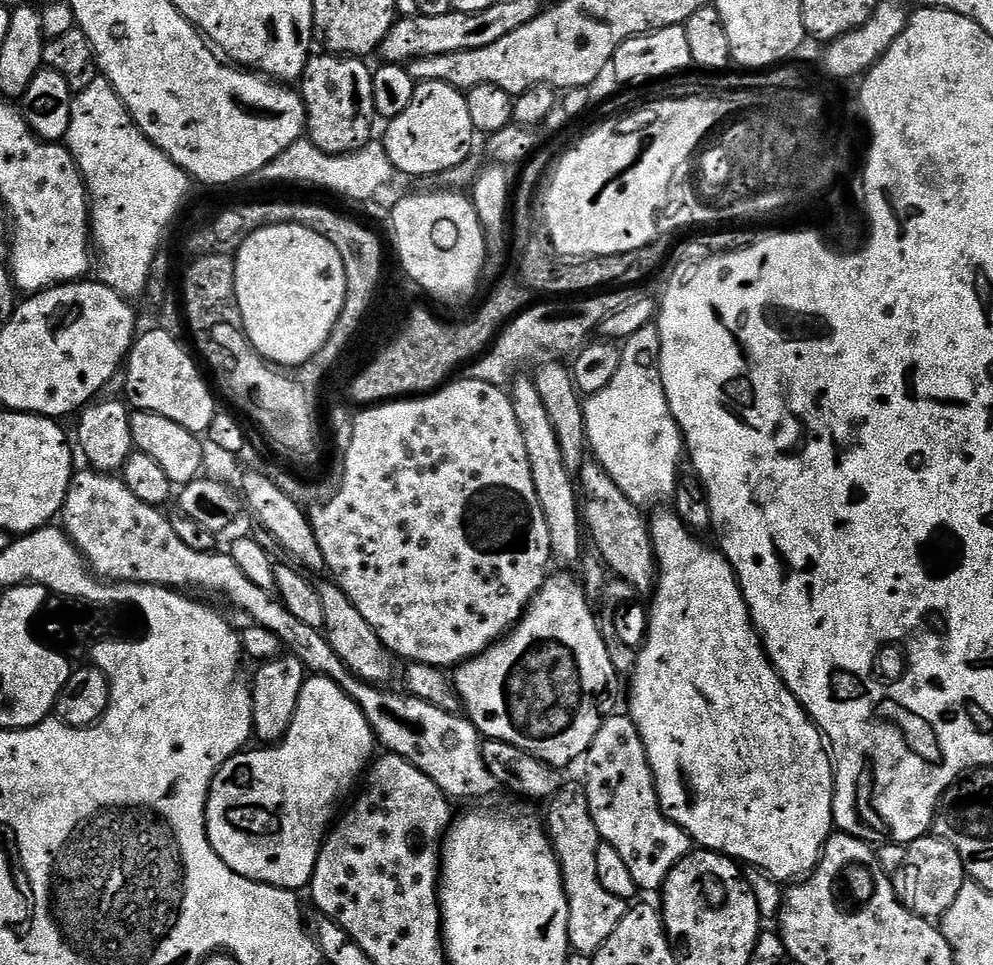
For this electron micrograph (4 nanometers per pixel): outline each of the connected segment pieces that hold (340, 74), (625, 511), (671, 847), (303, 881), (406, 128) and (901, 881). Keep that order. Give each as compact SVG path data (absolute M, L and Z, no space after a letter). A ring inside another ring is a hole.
M335 54L309 55L304 74L298 81L298 91L304 98L304 109L308 115L307 139L318 150L331 156L345 156L356 152L373 139L372 120L377 119L374 106L373 69L367 68L360 58L349 58Z
M592 458L585 459L584 465L580 467L578 495L582 501L582 524L586 529L586 536L591 547L592 544L596 547L593 548L595 555L600 557L606 565L607 571L615 579L629 583L638 594L651 593L656 587L656 555L652 545L652 529L646 516L644 520L643 514L640 513L643 512L641 505L630 502L630 498L626 498L626 494L622 494L622 490L618 490L614 478L610 478L610 474L606 474L604 467L597 464Z
M613 714L610 718L606 718L606 722L602 722L598 734L594 734L594 742L589 746L583 764L584 777L582 780L588 790L590 814L594 818L594 826L598 826L601 841L618 850L618 855L626 862L636 887L641 893L659 893L663 889L668 875L674 870L674 866L678 866L681 858L693 851L694 845L691 838L677 824L664 817L664 811L661 810L658 802L650 762L646 758L646 746L642 746L642 734L638 734L638 726L634 726L631 716Z
M312 674L305 679L294 722L283 740L279 744L254 748L227 760L212 780L204 819L208 841L230 870L248 880L275 888L307 889L312 883L324 838L341 811L340 803L353 795L356 779L360 775L361 779L373 763L372 751L378 748L377 738L362 710L339 685L330 677Z
M446 82L417 84L410 106L406 106L406 110L402 110L402 114L398 114L398 118L387 121L385 128L388 129L384 132L382 143L393 169L399 175L401 172L404 176L428 176L428 178L435 178L438 173L450 170L461 164L462 161L469 159L473 155L472 136L477 135L476 128L470 122L470 106L467 95Z
M929 834L907 847L902 870L893 873L895 894L911 913L924 919L938 920L950 908L967 880L964 863L950 843Z

